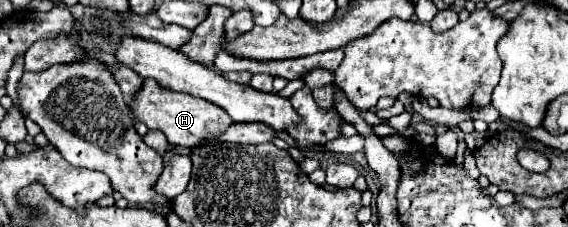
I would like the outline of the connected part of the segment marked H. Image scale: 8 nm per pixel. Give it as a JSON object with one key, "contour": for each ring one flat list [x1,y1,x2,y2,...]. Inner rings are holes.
{"contour":[[147,78,143,82,143,90,137,96,133,96,131,108,133,108,133,116,137,116,141,122,145,122,147,128,161,130,161,132,165,132,165,136,171,144,187,146,187,148,195,148,203,140,219,138,233,124,229,114,223,108,219,108,217,104,213,104,209,100,201,100,201,98,185,94,185,92,175,92,175,90,163,88,157,80,151,80,151,78]]}

